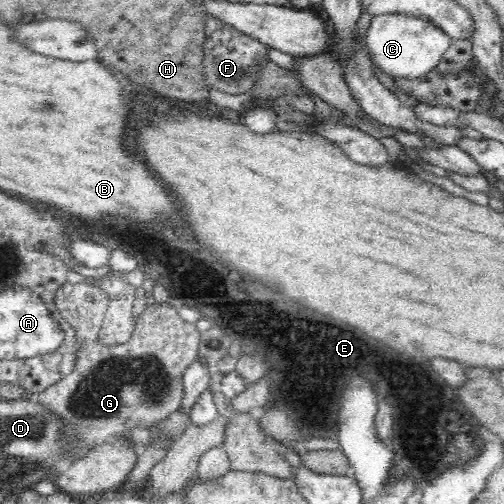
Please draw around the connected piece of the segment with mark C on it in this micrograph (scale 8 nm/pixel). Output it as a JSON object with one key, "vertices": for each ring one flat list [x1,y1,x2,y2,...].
{"vertices":[[386,12,386,14,374,14,365,32,365,45,368,48,368,52,370,52,374,68,378,68,381,73,389,76,395,83,398,79,416,80,424,76,424,74,432,72,443,59,444,53,452,43,453,40,444,34,442,29,431,24,430,21,402,13]]}

